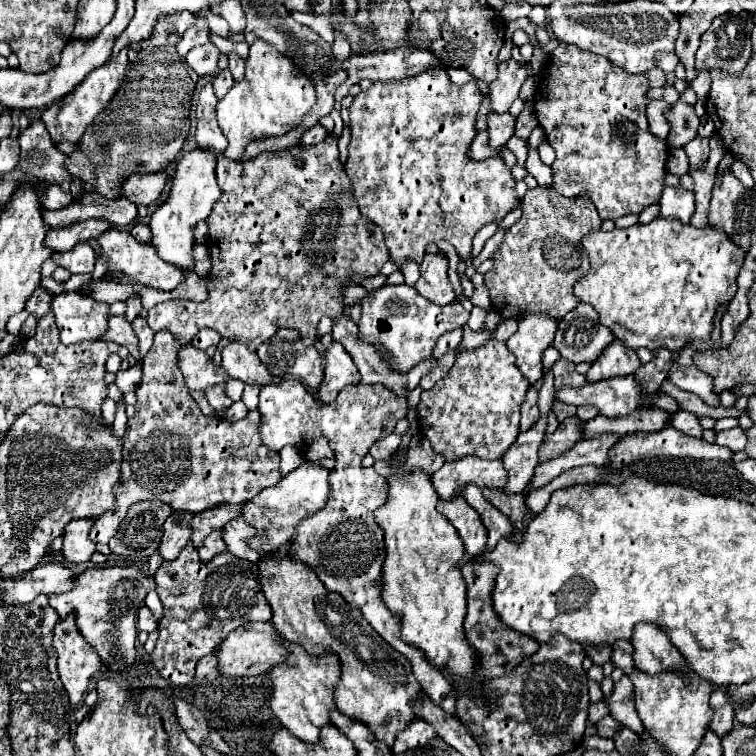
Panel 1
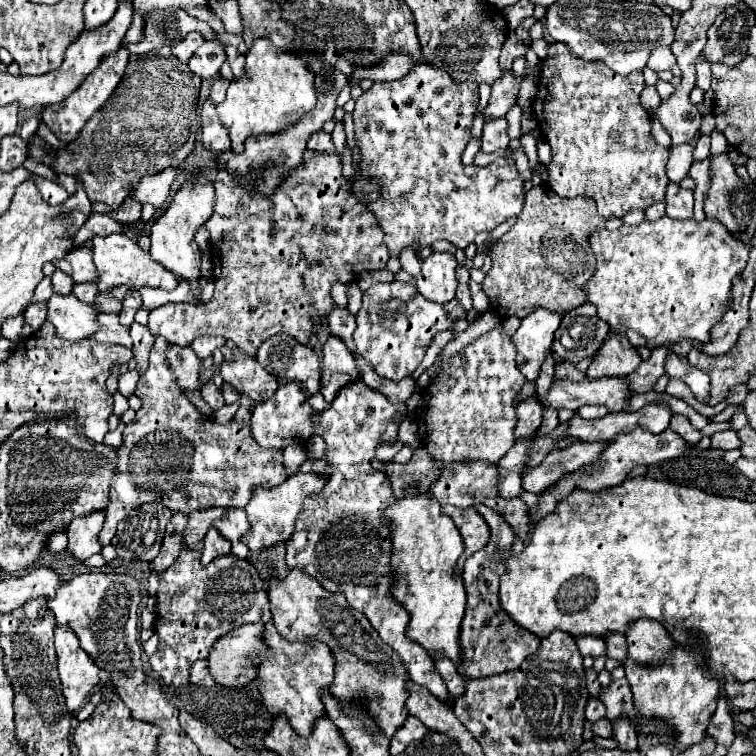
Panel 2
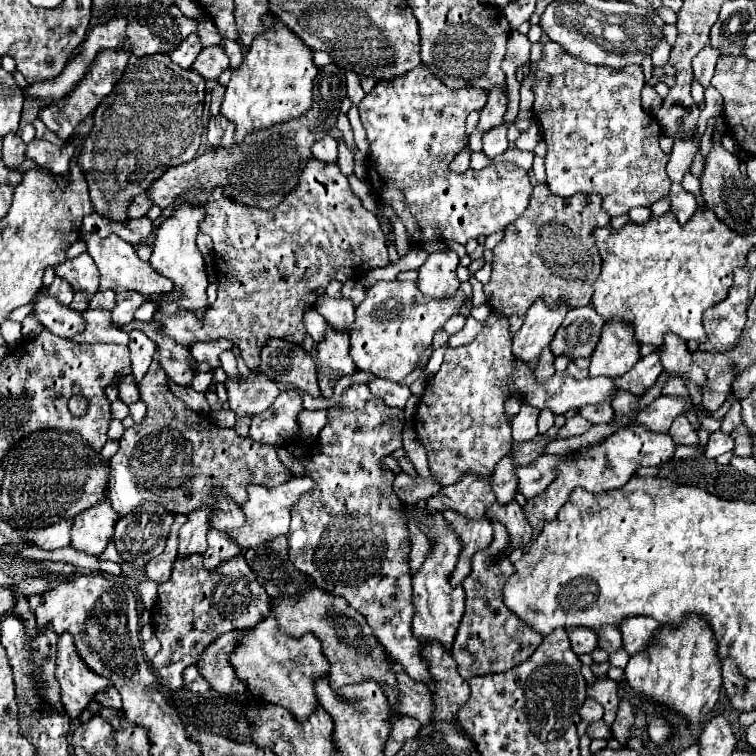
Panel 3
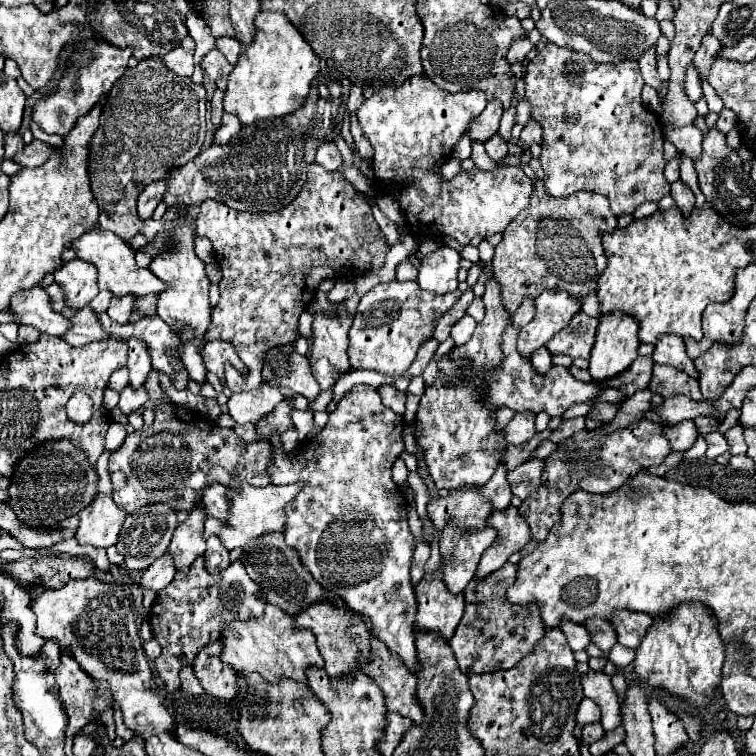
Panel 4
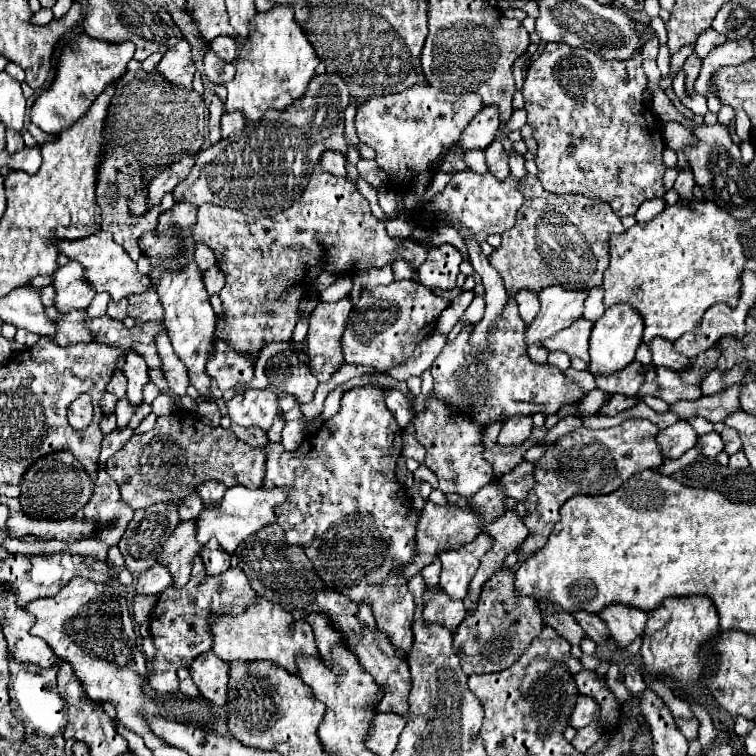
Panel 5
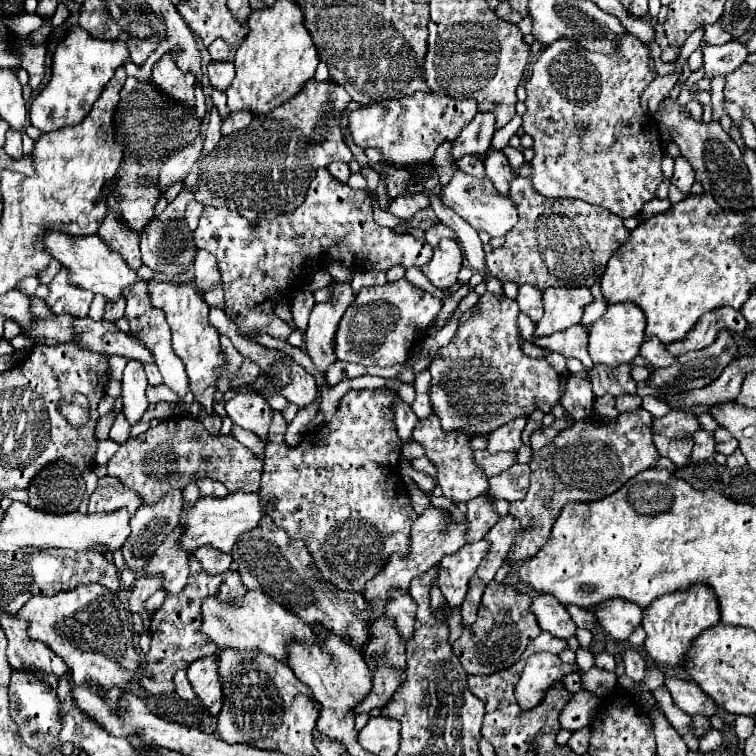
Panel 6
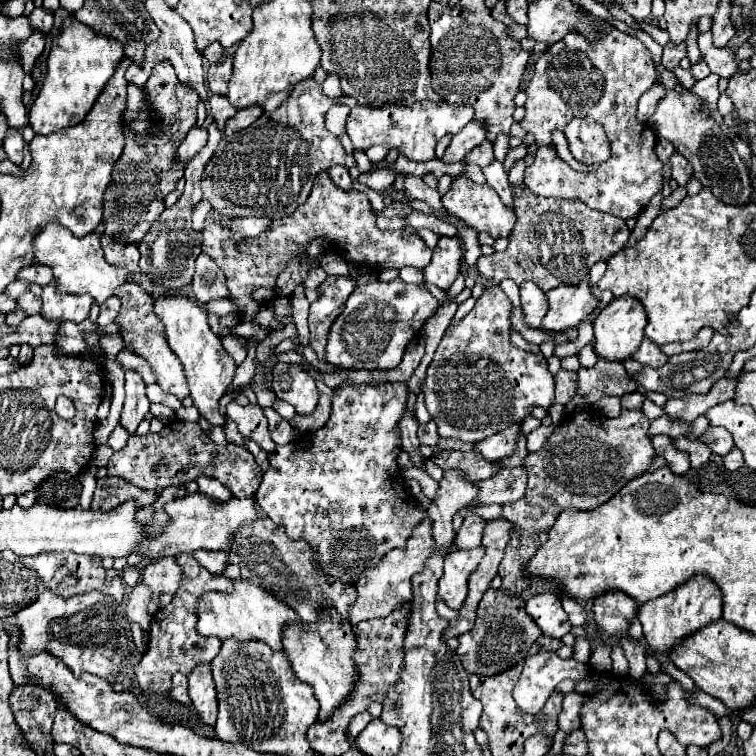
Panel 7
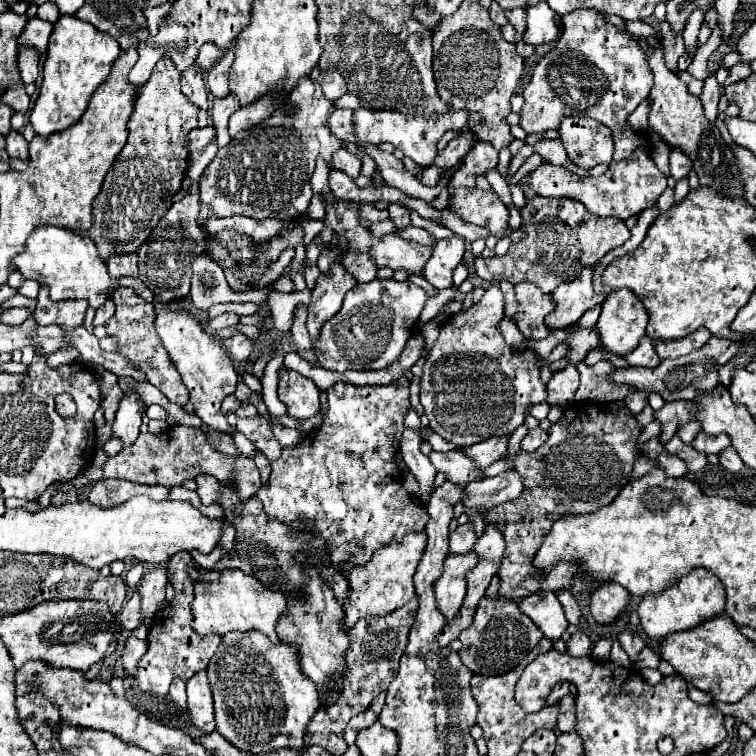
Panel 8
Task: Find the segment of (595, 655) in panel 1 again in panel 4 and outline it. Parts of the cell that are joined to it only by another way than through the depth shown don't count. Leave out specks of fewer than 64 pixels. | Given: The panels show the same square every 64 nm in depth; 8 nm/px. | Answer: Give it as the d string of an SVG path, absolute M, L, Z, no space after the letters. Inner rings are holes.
M564 620L564 622L560 624L560 630L566 634L572 652L586 650L586 646L592 642L586 626L582 626L582 624L572 624L570 620Z

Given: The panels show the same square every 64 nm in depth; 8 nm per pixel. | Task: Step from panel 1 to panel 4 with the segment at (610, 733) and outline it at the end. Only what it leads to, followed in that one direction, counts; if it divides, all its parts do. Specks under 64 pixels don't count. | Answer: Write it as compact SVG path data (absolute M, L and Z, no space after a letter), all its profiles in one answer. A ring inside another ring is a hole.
M596 722L596 724L588 724L588 726L584 726L584 732L582 732L582 742L592 744L592 742L600 740L602 736L604 736L604 728L602 728L602 724L600 724L600 722Z

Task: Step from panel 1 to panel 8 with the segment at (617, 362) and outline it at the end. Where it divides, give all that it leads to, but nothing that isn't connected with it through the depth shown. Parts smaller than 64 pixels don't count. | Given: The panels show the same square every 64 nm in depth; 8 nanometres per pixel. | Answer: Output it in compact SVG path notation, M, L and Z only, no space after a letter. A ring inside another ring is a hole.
M614 290L602 304L596 332L604 352L626 356L646 334L648 314L640 298L630 290Z

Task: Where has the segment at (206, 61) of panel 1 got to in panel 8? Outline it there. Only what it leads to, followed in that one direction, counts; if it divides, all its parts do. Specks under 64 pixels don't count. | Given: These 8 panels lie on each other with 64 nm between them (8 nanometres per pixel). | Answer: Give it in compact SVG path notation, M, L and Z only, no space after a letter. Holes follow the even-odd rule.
M226 54L218 60L218 64L214 64L206 76L206 82L208 82L208 88L210 92L216 96L216 98L226 98L230 92L228 92L228 70L232 66L232 60L234 56L232 54Z

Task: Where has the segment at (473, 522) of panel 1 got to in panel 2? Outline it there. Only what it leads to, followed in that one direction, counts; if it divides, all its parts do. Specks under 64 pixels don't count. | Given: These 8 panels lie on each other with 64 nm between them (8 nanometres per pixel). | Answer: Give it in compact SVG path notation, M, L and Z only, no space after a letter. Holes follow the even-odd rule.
M444 504L440 510L454 520L456 528L462 534L462 540L464 540L464 548L466 550L464 550L464 554L460 556L460 560L456 564L456 570L458 570L456 574L462 574L464 560L486 546L486 542L490 538L488 524L484 522L484 518L474 508L456 508L456 506Z

